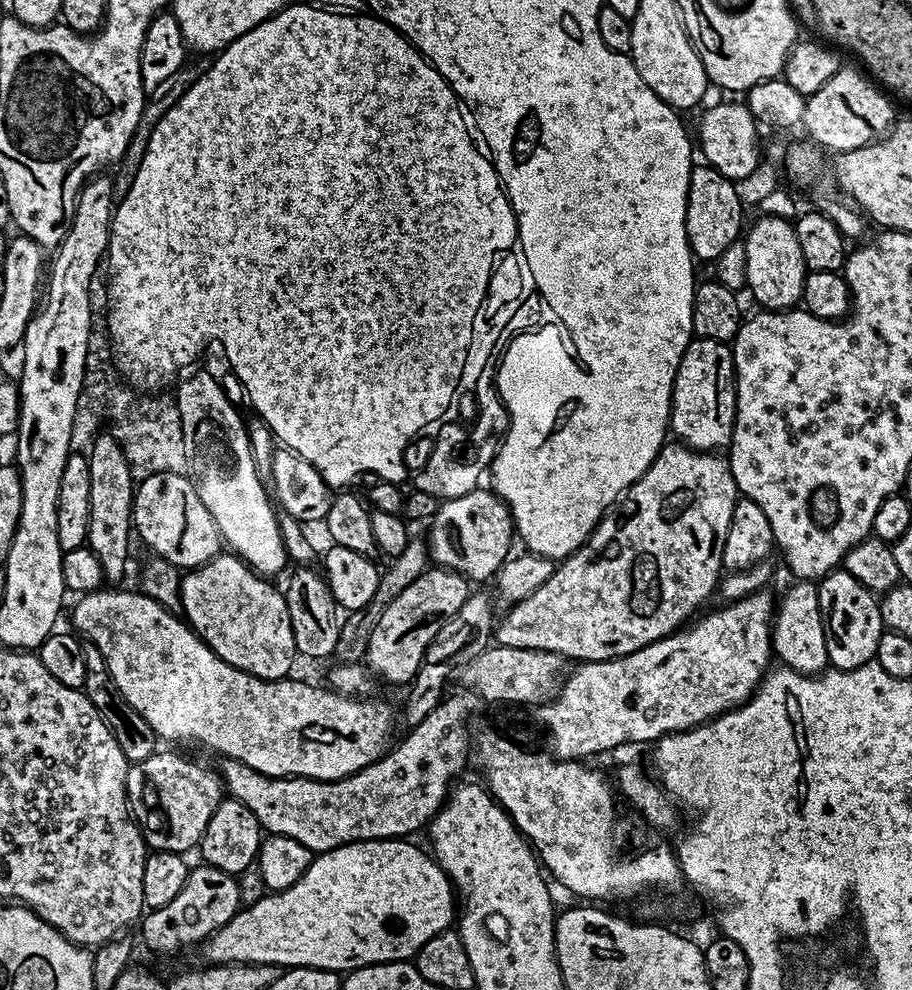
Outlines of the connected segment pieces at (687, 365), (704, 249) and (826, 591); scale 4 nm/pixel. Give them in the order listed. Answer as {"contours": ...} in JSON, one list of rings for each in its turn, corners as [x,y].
{"contours":[[[[693,339],[684,351],[672,387],[671,435],[702,452],[724,450],[731,445],[735,421],[736,367],[731,347],[722,340]]],[[[707,162],[697,163],[693,167],[686,202],[686,234],[692,255],[697,261],[715,262],[734,241],[741,239],[746,219],[744,220],[744,204],[740,201],[740,192],[736,188],[739,187],[733,181]]],[[[833,570],[819,581],[822,630],[826,630],[826,654],[833,669],[845,672],[873,663],[878,638],[885,632],[879,599],[864,588],[858,578],[843,570]]]]}

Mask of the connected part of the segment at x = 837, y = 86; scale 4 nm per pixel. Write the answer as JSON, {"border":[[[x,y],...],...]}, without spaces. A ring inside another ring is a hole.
{"border":[[[842,66],[836,71],[834,78],[830,78],[830,82],[822,86],[822,90],[807,97],[803,131],[812,135],[809,136],[811,143],[829,153],[832,151],[832,154],[839,154],[874,144],[893,127],[893,101],[863,71],[860,72]]]}

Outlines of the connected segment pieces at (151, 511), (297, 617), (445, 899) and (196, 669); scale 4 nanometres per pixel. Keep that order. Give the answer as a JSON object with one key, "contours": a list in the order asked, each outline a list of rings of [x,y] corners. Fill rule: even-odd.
{"contours":[[[[158,472],[143,477],[134,488],[132,523],[139,543],[141,540],[152,554],[170,562],[178,570],[201,568],[221,555],[222,537],[218,526],[210,510],[202,506],[202,498],[198,498],[188,476]]],[[[296,566],[293,572],[287,573],[288,585],[283,585],[282,591],[286,598],[286,606],[290,610],[290,630],[294,630],[294,646],[301,657],[309,656],[312,660],[324,660],[333,655],[338,645],[339,630],[342,621],[342,612],[336,603],[334,594],[330,590],[327,579],[319,571],[315,572],[312,566]]],[[[397,838],[395,840],[359,840],[353,844],[343,844],[337,848],[331,848],[328,852],[319,853],[313,859],[312,864],[302,874],[302,878],[298,878],[298,882],[294,882],[294,886],[290,886],[281,892],[268,892],[260,901],[254,902],[248,907],[241,907],[234,914],[234,918],[230,918],[230,922],[226,922],[226,926],[219,928],[213,936],[209,936],[202,945],[205,961],[209,965],[224,964],[275,964],[285,970],[289,968],[321,968],[327,972],[335,972],[337,974],[347,974],[353,968],[364,968],[368,964],[389,964],[392,960],[411,961],[416,955],[416,951],[422,946],[426,946],[426,942],[430,942],[430,938],[434,938],[434,934],[449,931],[451,922],[454,920],[454,912],[452,916],[452,896],[454,900],[454,889],[448,875],[440,869],[440,865],[427,851],[424,852],[413,841],[408,838]]],[[[104,591],[85,592],[77,599],[80,601],[72,608],[73,626],[71,625],[71,627],[87,643],[94,645],[100,651],[104,659],[104,665],[108,667],[108,673],[114,678],[118,690],[122,690],[122,698],[126,698],[126,702],[130,702],[130,706],[134,706],[134,710],[138,710],[138,714],[142,714],[142,718],[146,718],[146,722],[154,729],[157,737],[164,739],[165,736],[168,740],[193,740],[196,744],[205,744],[206,747],[213,748],[216,752],[221,752],[221,757],[242,762],[246,766],[250,766],[267,776],[273,778],[303,776],[305,780],[340,780],[344,776],[349,776],[366,766],[370,766],[375,760],[380,759],[393,743],[392,718],[394,722],[394,712],[392,716],[390,705],[383,704],[380,700],[372,700],[373,698],[341,696],[340,693],[333,692],[331,687],[323,686],[324,688],[319,688],[318,685],[307,684],[304,680],[292,680],[293,678],[263,680],[257,676],[251,676],[248,672],[243,672],[234,666],[230,666],[230,662],[226,662],[218,654],[214,654],[214,650],[210,645],[205,644],[175,611],[163,608],[157,600],[145,596],[143,591]]]]}

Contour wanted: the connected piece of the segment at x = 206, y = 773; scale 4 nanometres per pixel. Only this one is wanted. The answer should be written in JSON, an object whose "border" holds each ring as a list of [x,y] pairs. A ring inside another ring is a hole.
{"border":[[[157,752],[150,758],[135,761],[126,774],[126,794],[132,818],[144,836],[145,845],[153,852],[178,852],[188,854],[200,843],[214,810],[218,810],[220,801],[225,799],[226,789],[219,771],[203,768],[196,760],[187,760],[176,752]]]}

